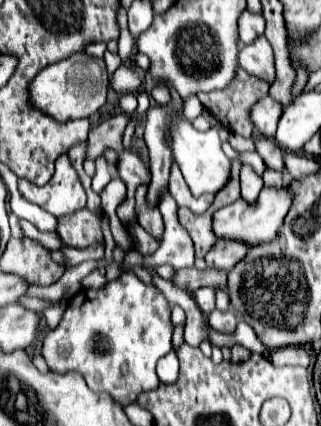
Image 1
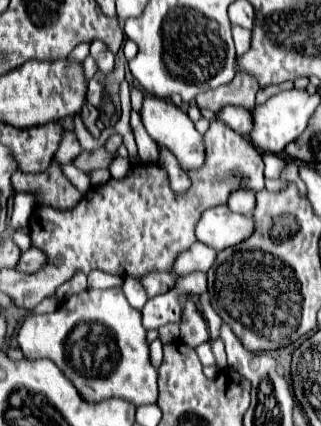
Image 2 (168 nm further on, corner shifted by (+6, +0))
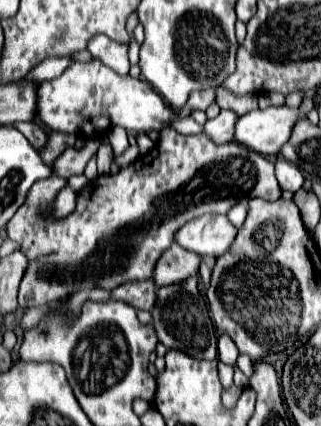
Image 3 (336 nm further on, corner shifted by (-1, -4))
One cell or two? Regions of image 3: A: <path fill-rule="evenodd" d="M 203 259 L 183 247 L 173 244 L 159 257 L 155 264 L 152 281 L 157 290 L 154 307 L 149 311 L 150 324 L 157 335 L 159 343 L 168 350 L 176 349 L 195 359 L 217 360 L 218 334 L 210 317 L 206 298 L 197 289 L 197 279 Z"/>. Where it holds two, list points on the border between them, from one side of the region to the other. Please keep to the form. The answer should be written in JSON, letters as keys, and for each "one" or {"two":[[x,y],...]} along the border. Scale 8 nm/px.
{"A":{"two":[[194,276],[192,275],[179,282],[172,282],[158,288]]}}

